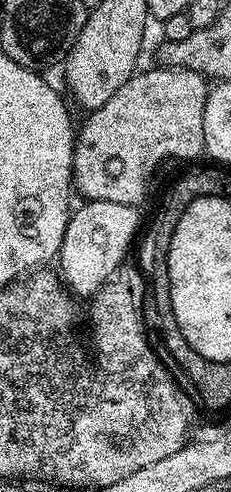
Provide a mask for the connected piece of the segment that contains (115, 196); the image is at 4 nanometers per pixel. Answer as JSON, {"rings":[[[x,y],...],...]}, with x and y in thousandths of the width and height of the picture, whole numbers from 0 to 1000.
{"rings":[[[766,134],[688,140],[610,140],[576,150],[442,220],[394,226],[351,256],[342,250],[312,368],[377,409],[476,407],[602,421],[658,352],[727,319],[848,321],[883,313],[874,228],[892,220],[905,161]]]}

